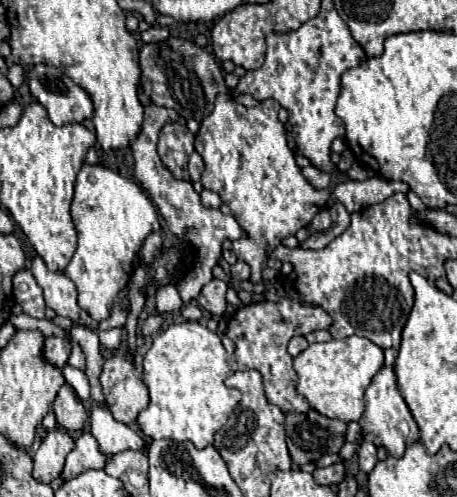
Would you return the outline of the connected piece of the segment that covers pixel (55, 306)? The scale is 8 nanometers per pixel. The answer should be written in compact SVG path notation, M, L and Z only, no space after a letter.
M37 256L33 260L31 272L37 280L37 284L43 288L45 302L51 310L55 310L57 316L79 320L81 308L77 306L77 288L71 278L67 278L63 272L51 272L47 270L45 262Z

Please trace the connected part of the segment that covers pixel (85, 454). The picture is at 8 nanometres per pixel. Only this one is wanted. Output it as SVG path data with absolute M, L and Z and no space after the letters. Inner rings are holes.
M83 432L77 440L75 440L75 448L69 452L65 468L61 472L63 480L71 480L83 472L87 472L89 468L93 470L103 470L107 460L111 460L111 456L107 456L105 452L101 452L97 440L91 436L91 432Z

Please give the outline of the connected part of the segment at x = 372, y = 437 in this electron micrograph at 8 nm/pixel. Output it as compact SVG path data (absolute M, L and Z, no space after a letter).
M383 366L365 390L365 412L359 420L359 426L367 442L373 442L375 446L385 446L387 452L393 456L401 456L409 444L419 440L419 428L397 388L397 376L393 366Z

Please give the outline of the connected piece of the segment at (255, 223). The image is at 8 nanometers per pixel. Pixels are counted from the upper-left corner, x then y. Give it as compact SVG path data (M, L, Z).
M223 92L215 98L213 112L201 122L195 136L195 150L205 162L201 178L223 178L221 200L231 208L231 214L245 232L245 236L233 242L233 252L251 266L253 284L261 280L269 252L275 250L285 236L305 228L313 216L325 208L331 194L331 190L311 188L303 178L295 164L295 154L287 144L285 126L277 118L279 108L275 100L263 100L255 108L245 108Z

